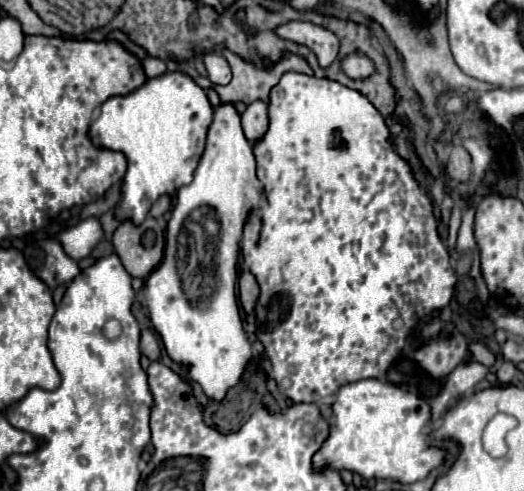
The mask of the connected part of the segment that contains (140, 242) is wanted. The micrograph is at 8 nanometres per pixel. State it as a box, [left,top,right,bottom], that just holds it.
[113,222,165,278]

